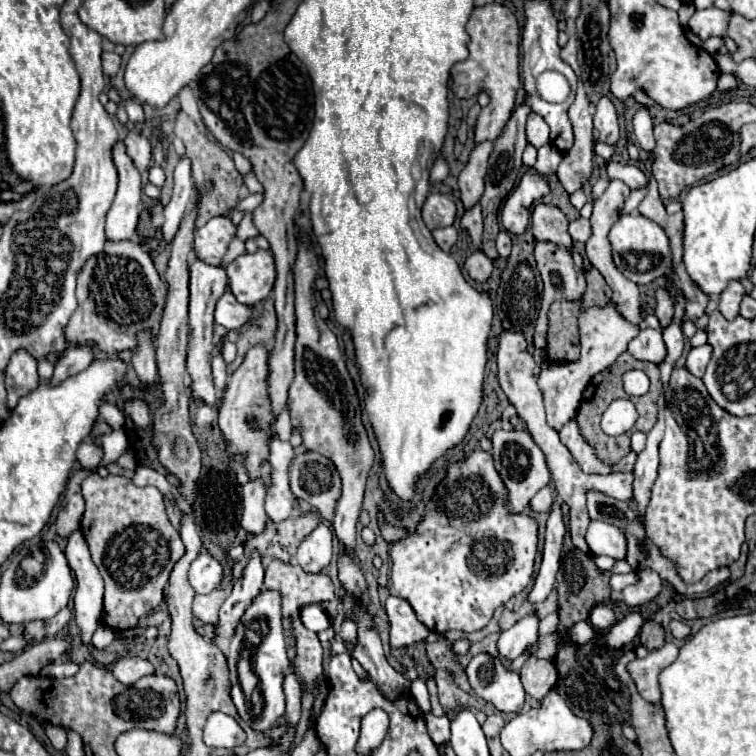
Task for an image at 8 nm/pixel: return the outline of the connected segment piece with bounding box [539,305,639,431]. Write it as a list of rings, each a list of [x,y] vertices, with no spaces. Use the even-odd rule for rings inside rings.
[[[607,305],[607,307],[591,307],[587,311],[581,311],[579,333],[581,333],[581,359],[571,365],[543,369],[539,375],[539,389],[543,391],[547,421],[557,431],[561,429],[561,425],[565,425],[565,421],[569,421],[569,417],[573,417],[573,413],[581,405],[583,391],[585,391],[587,383],[593,379],[593,375],[597,375],[597,373],[605,371],[609,365],[613,365],[617,361],[617,357],[627,351],[629,341],[633,337],[637,337],[639,329],[635,325],[631,325],[629,321],[625,321],[613,309],[613,305]]]

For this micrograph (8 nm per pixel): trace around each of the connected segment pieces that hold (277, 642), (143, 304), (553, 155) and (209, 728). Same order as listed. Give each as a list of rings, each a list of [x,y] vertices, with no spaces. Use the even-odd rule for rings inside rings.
[[[263,589],[251,601],[251,605],[239,619],[235,633],[231,637],[227,663],[229,663],[229,695],[237,707],[237,713],[241,715],[241,719],[247,721],[253,729],[261,729],[263,733],[269,733],[269,737],[279,739],[285,729],[285,695],[283,695],[281,683],[283,683],[285,671],[289,669],[289,659],[287,659],[287,651],[285,651],[285,635],[283,635],[283,627],[281,627],[281,593],[279,591]],[[245,651],[251,655],[251,667],[261,683],[261,705],[263,705],[261,715],[253,715],[251,705],[245,699],[243,689],[239,685],[237,661],[241,659],[241,655]]]
[[[107,241],[105,249],[93,257],[87,259],[83,269],[77,273],[77,301],[79,307],[71,315],[69,323],[65,325],[65,339],[69,345],[93,345],[107,355],[117,355],[121,351],[133,351],[137,349],[137,335],[139,331],[147,329],[153,337],[157,337],[159,323],[163,317],[167,299],[167,285],[159,277],[159,273],[153,267],[153,261],[149,253],[143,249],[143,245],[133,241]]]
[[[543,145],[539,149],[539,157],[537,157],[537,163],[535,163],[535,171],[539,175],[553,175],[561,163],[561,157],[563,153],[557,153],[557,149],[553,149],[553,145]]]
[[[215,711],[209,715],[205,725],[205,743],[209,747],[233,749],[245,743],[245,731],[233,717]]]

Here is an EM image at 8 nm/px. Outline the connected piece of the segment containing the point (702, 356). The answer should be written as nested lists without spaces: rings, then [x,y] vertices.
[[[709,343],[701,345],[701,347],[693,347],[687,355],[687,369],[695,375],[695,377],[703,377],[707,363],[713,357],[713,347]]]

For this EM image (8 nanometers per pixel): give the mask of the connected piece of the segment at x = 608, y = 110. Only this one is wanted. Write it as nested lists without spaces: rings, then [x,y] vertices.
[[[601,97],[595,111],[595,129],[601,133],[601,141],[605,143],[617,143],[619,139],[619,121],[615,105],[609,97]]]

